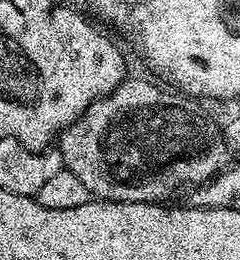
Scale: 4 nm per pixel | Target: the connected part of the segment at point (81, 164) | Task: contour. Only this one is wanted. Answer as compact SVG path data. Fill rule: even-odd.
M126 78L116 90L95 101L70 128L61 133L59 151L64 171L80 178L90 197L156 204L168 201L168 196L175 195L180 188L204 184L221 171L223 161L213 156L213 140L222 139L222 129L218 125L216 128L197 109L196 99L173 90L165 91L169 92L160 92L149 80Z

